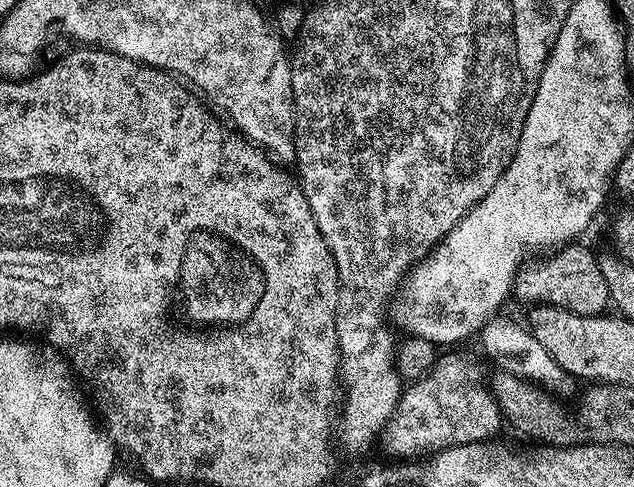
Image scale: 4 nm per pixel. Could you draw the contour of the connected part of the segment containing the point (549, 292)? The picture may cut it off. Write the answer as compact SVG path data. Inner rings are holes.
M568 243L554 254L552 261L543 261L521 277L521 289L531 303L556 305L562 309L573 311L577 315L598 317L608 312L611 305L611 292L605 283L605 275L601 275L599 258L590 253L583 243Z

